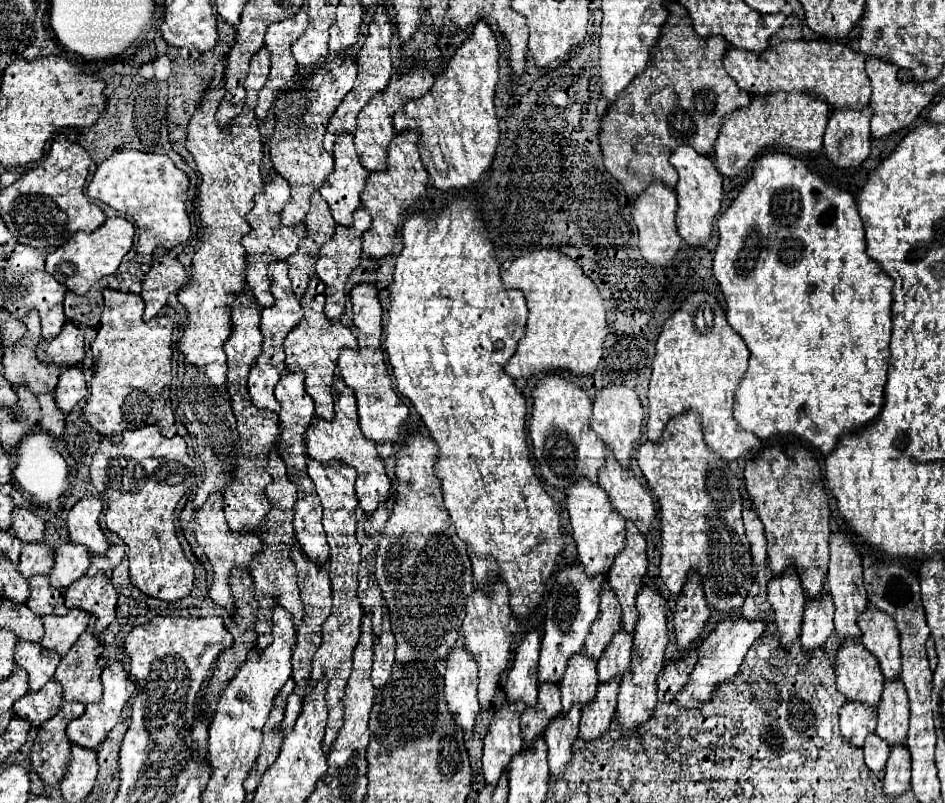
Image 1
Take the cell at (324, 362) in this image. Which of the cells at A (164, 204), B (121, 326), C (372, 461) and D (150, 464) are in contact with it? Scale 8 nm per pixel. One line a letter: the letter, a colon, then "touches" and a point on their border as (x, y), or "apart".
A: apart
B: apart
C: touches (332, 402)
D: apart

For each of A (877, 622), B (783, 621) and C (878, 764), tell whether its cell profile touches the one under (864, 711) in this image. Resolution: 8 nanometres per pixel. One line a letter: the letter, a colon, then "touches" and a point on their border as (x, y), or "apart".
A: apart
B: apart
C: touches (866, 736)

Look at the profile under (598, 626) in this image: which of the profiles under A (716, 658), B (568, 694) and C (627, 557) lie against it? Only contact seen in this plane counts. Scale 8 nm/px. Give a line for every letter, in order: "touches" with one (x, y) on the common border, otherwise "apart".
A: apart
B: touches (588, 656)
C: touches (616, 599)

